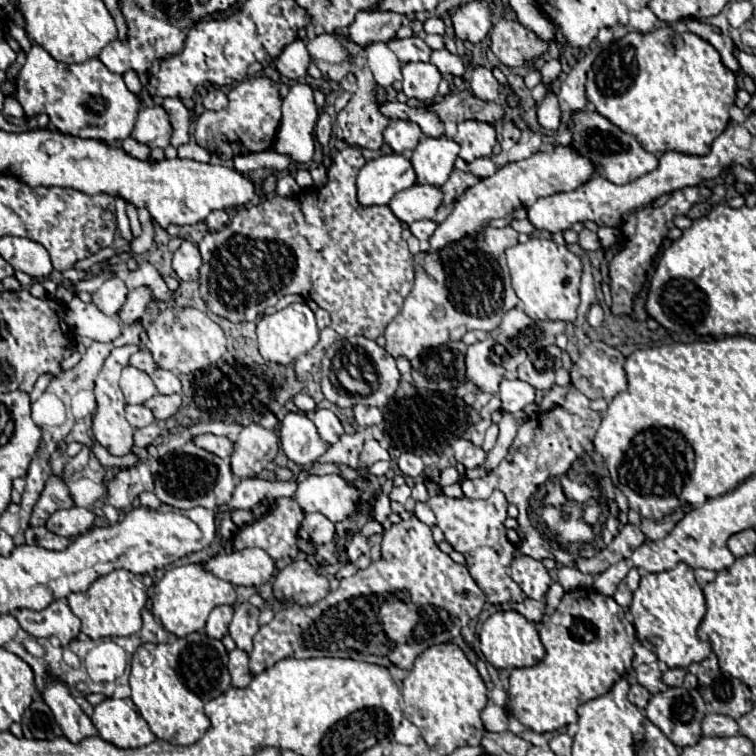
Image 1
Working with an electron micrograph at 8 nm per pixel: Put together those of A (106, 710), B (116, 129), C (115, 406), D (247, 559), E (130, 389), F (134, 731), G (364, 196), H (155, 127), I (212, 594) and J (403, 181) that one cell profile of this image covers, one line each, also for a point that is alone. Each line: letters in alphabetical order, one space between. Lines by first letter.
A F
B
C
D
E
G J
H
I

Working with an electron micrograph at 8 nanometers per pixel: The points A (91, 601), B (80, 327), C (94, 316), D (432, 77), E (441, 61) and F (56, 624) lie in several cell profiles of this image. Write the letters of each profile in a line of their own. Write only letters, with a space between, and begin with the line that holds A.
A
B C
D
E
F

